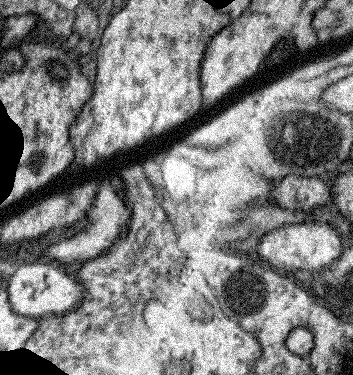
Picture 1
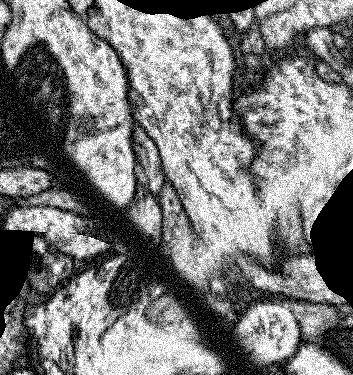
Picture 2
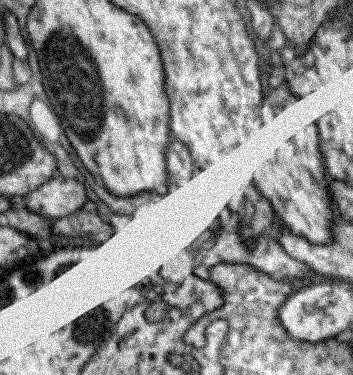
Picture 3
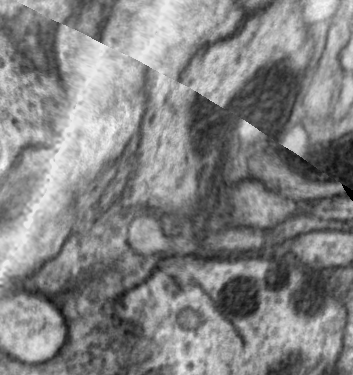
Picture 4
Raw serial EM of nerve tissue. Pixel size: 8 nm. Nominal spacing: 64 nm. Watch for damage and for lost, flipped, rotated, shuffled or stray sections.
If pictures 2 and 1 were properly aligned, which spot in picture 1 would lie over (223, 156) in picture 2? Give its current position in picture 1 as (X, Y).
(95, 150)

